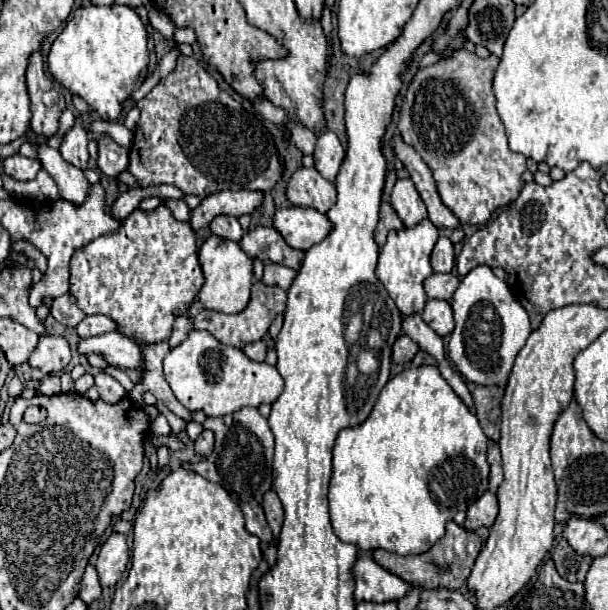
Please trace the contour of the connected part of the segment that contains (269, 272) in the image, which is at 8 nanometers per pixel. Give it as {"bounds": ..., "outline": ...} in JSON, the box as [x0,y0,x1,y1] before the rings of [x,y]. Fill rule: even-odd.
{"bounds":[263,264,297,290],"outline":[[[267,264],[265,274],[263,274],[263,282],[267,286],[279,286],[283,290],[289,290],[295,274],[297,272],[293,268],[287,268],[283,264]]]}

